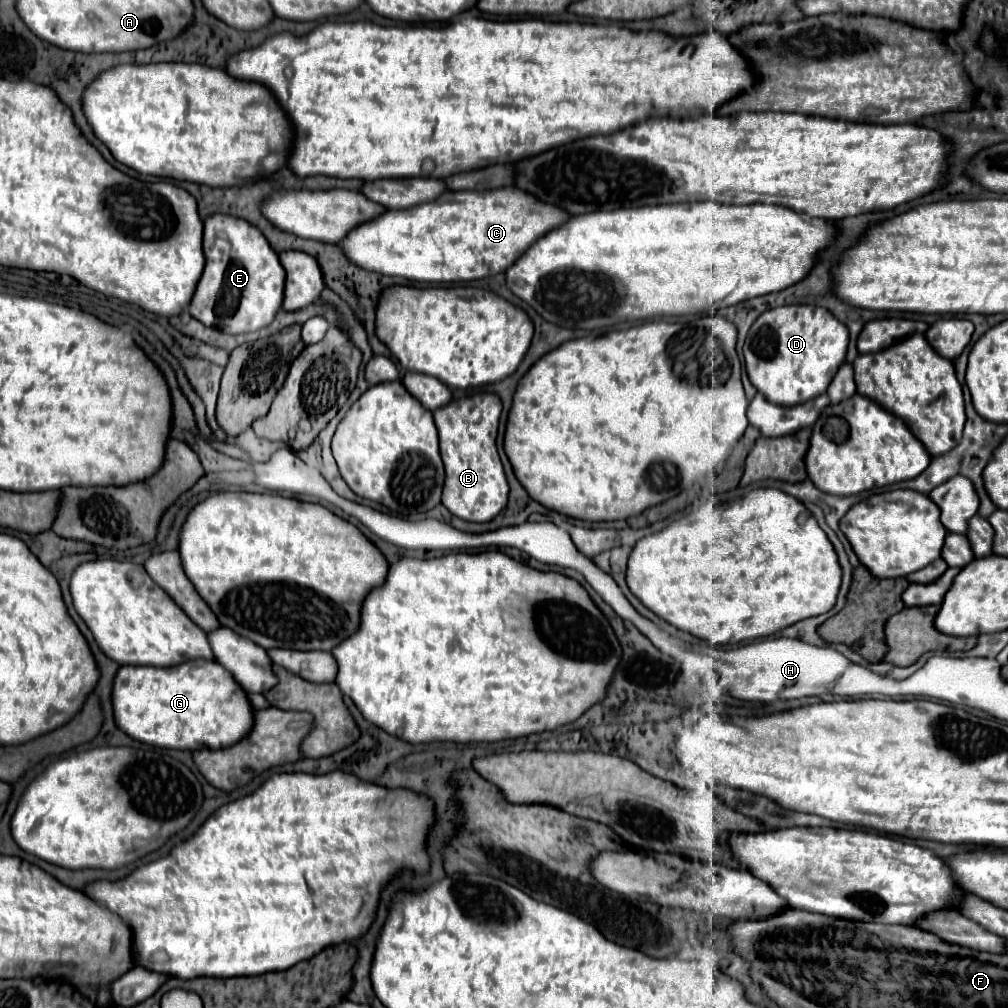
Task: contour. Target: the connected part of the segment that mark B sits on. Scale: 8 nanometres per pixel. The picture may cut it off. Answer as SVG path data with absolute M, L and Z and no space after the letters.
M472 393L434 411L440 455L446 469L442 505L464 521L490 521L508 503L508 483L496 451L502 403L496 393Z

